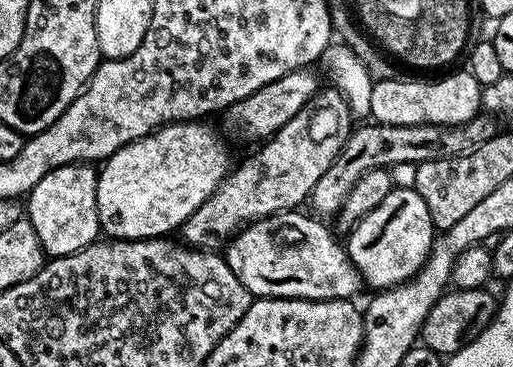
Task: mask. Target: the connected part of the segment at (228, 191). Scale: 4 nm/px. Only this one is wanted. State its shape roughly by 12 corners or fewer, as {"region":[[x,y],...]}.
{"region":[[320,89],[183,221],[186,245],[302,207],[353,129]]}

